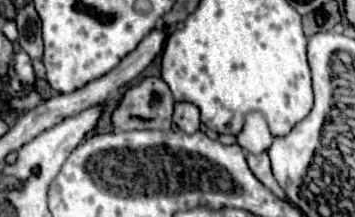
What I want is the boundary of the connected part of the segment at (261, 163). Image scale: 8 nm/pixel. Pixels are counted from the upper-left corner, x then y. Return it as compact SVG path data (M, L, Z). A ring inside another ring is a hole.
M266 152L262 154L246 154L246 160L248 160L248 166L250 170L254 172L254 176L258 176L258 180L262 180L262 184L266 184L266 188L270 188L270 192L274 192L278 198L286 198L284 190L278 186L274 174L272 174L272 168L270 168L270 158Z

